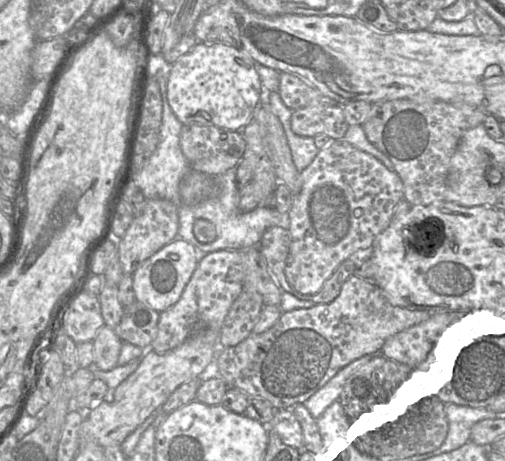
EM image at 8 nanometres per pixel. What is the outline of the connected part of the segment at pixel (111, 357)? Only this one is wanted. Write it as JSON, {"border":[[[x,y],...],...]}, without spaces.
{"border":[[[102,326],[92,342],[95,367],[102,371],[109,371],[118,366],[123,341],[113,328]]]}

